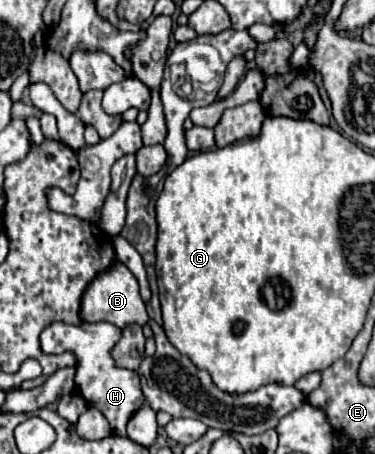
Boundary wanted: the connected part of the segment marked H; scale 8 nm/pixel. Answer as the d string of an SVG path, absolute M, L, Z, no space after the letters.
M55 322L47 326L41 334L41 348L47 354L59 354L59 352L71 352L75 354L75 384L81 390L83 398L89 406L97 408L109 422L115 434L127 436L125 424L129 416L143 406L145 396L141 392L141 382L135 370L121 370L113 364L111 348L121 338L121 328L109 322L81 322L77 326Z

